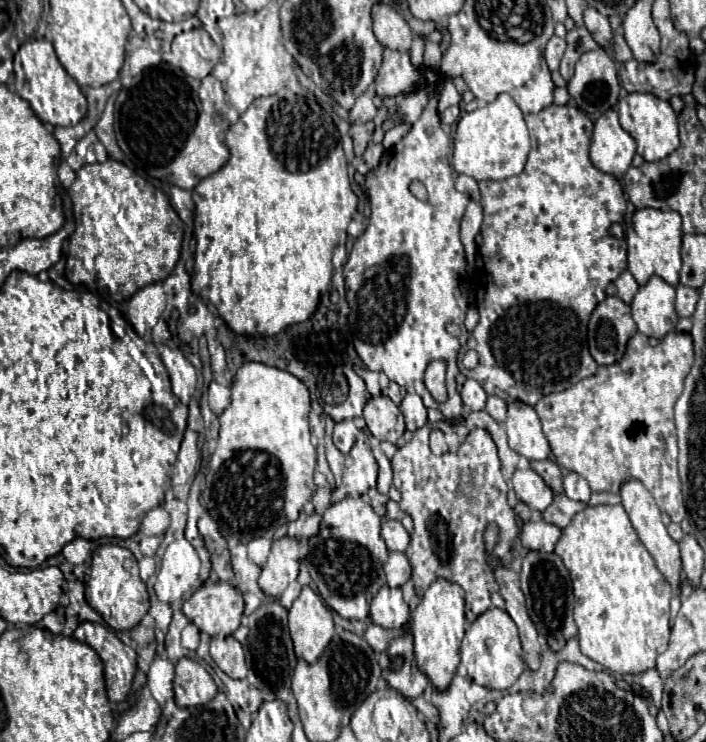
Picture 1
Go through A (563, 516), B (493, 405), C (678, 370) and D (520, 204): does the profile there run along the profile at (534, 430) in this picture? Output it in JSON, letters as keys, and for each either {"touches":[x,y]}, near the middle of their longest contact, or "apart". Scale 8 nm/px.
{"A":"apart","B":{"touches":[506,413]},"C":{"touches":[543,431]},"D":{"touches":[521,402]}}

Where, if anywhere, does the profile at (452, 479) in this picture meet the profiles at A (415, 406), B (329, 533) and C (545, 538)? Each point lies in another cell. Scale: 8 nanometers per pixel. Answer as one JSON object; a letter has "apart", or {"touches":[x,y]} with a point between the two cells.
{"A":{"touches":[420,428]},"B":"apart","C":{"touches":[518,533]}}

